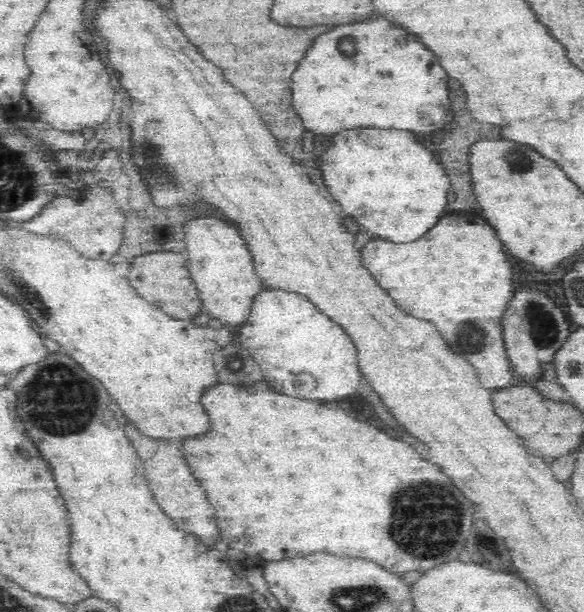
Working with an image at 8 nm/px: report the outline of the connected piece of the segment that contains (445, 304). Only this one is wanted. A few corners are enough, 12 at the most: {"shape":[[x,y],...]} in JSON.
{"shape":[[475,211],[361,261],[430,320],[482,386],[517,381],[500,328],[514,292]]}

